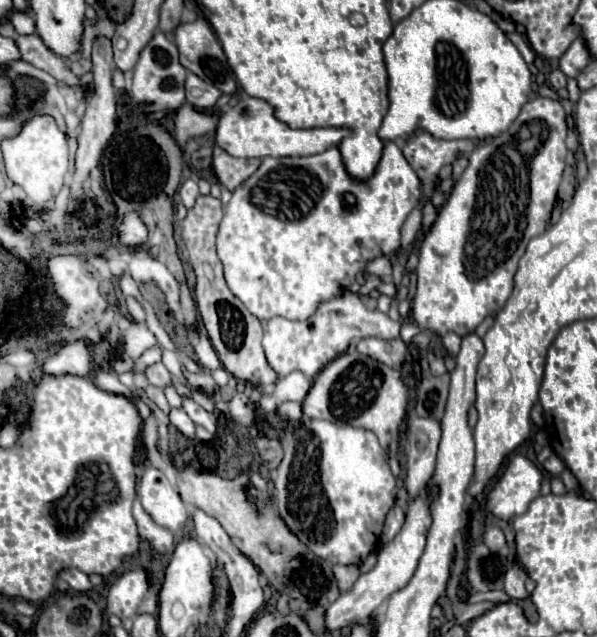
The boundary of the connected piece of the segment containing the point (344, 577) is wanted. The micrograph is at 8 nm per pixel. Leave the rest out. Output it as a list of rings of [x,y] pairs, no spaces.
[[[334,564],[334,566],[332,566],[332,572],[334,572],[334,578],[338,580],[340,592],[352,590],[354,582],[356,582],[358,576],[360,576],[360,568],[358,568],[358,566],[340,566],[340,564]]]

